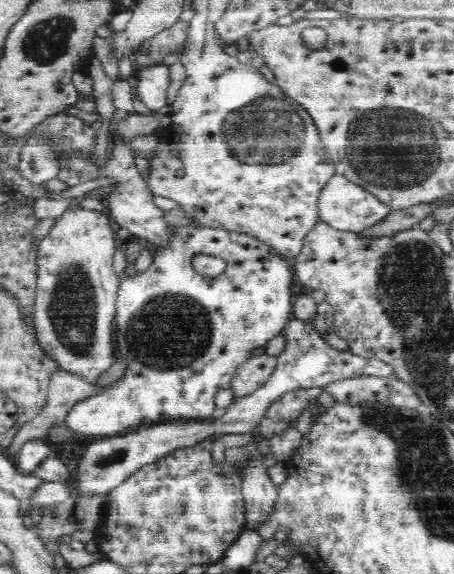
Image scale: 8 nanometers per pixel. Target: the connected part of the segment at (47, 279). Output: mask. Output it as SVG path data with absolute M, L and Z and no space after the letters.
M72 203L60 218L55 220L54 226L48 234L39 243L39 252L37 253L37 285L34 295L34 306L32 307L33 321L37 329L37 338L40 345L58 361L62 366L62 370L72 373L81 373L89 382L94 381L102 371L109 369L114 364L114 347L112 347L112 330L110 326L114 321L116 295L119 288L118 278L113 271L112 257L116 251L116 235L114 232L117 227L113 223L111 215L107 211L90 211L90 209L82 209L76 203Z

